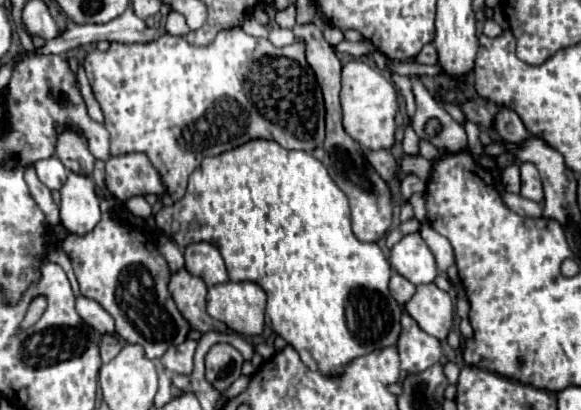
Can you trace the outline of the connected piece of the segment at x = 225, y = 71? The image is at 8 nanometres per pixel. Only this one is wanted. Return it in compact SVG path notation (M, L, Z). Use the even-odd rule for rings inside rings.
M235 28L221 30L211 46L197 48L187 44L183 36L165 34L151 44L113 42L107 52L93 50L87 54L83 68L103 110L103 124L111 134L111 156L145 152L159 170L173 200L183 198L189 174L205 156L217 156L253 138L275 140L287 150L313 152L325 138L323 96L305 60L305 46L301 40L275 48L267 38L255 38Z

